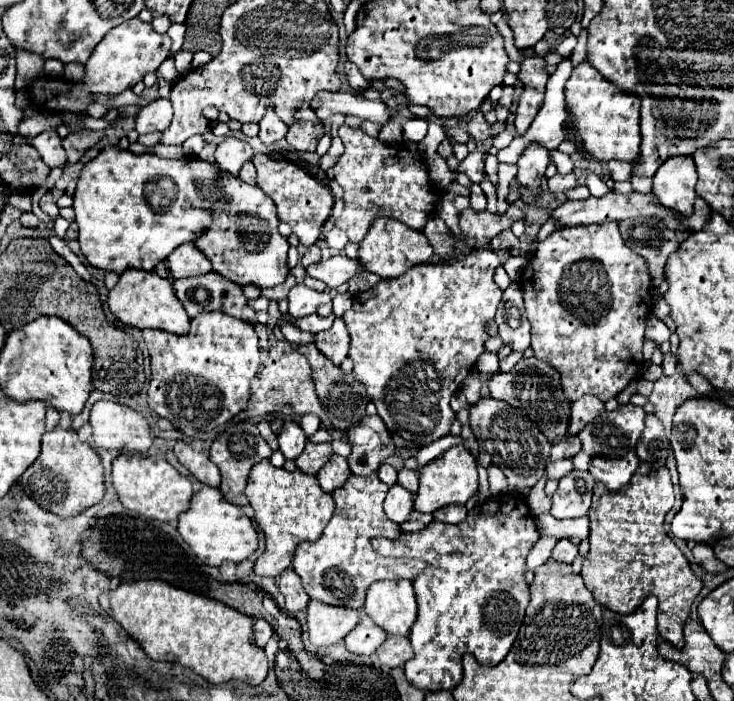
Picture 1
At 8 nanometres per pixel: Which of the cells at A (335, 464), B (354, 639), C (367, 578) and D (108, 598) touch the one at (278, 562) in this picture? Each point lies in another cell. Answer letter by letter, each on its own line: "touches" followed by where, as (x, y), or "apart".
A: touches (320, 486)
B: apart
C: touches (322, 532)
D: apart

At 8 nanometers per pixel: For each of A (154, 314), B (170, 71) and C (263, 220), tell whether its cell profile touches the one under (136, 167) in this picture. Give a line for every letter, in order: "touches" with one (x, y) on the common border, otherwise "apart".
A: touches (136, 269)
B: apart
C: touches (212, 207)

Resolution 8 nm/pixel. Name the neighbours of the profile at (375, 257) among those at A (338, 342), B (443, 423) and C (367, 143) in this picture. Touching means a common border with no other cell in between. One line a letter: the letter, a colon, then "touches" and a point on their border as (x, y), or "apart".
A: apart
B: touches (408, 270)
C: touches (391, 220)

